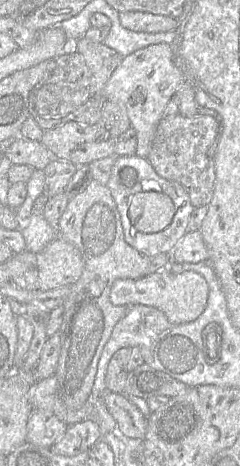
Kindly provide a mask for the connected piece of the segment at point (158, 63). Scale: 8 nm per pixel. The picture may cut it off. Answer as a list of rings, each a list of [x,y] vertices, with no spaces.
[[[167,43],[152,44],[123,57],[113,71],[102,95],[105,100],[121,102],[126,106],[130,125],[136,132],[135,155],[147,158],[162,113],[183,81],[183,74],[172,61],[171,45]]]

